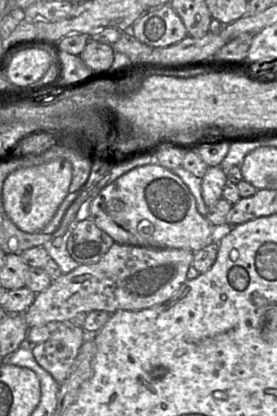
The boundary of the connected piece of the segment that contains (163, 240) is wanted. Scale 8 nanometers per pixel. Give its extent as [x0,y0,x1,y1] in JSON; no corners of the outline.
[89,163,217,252]

